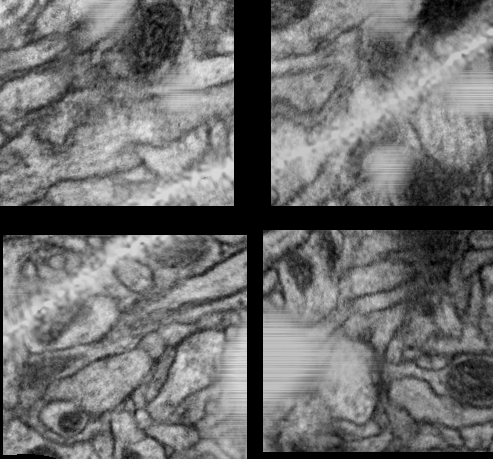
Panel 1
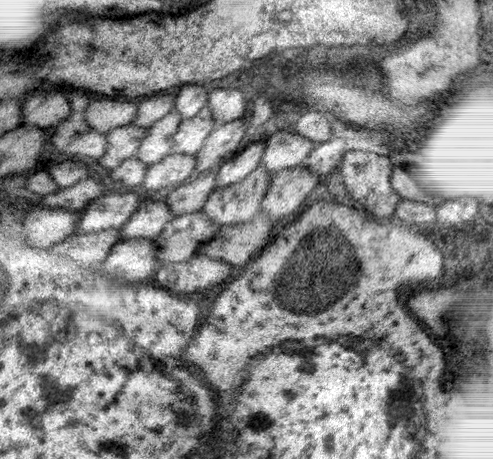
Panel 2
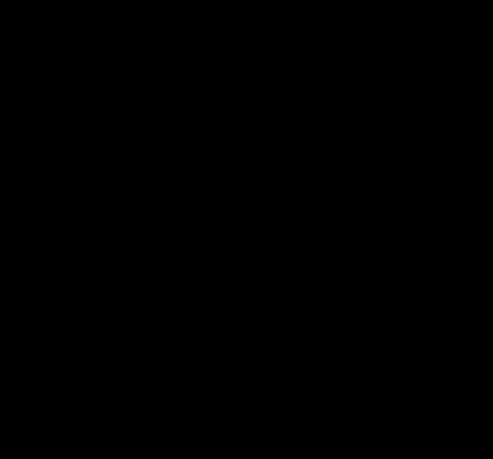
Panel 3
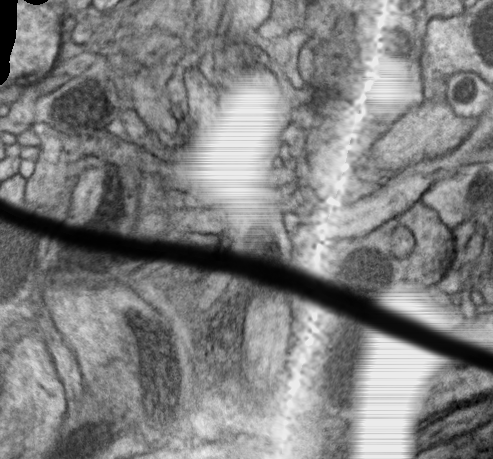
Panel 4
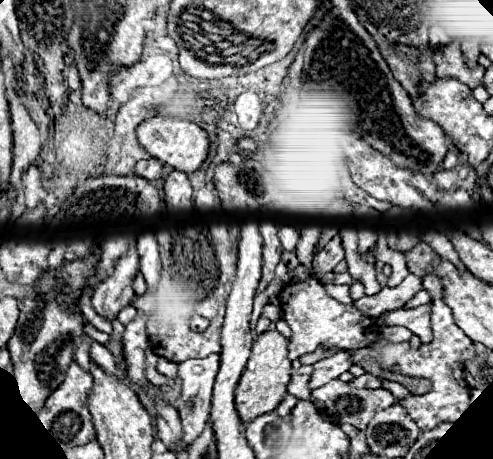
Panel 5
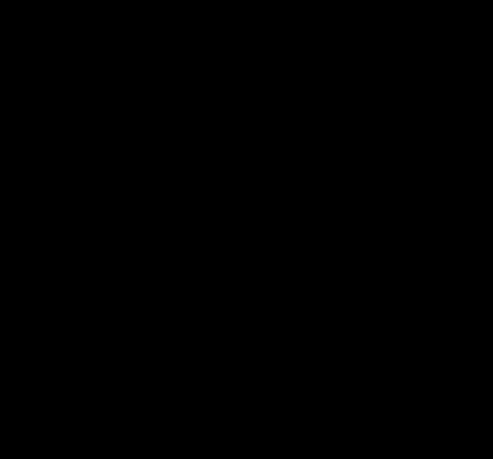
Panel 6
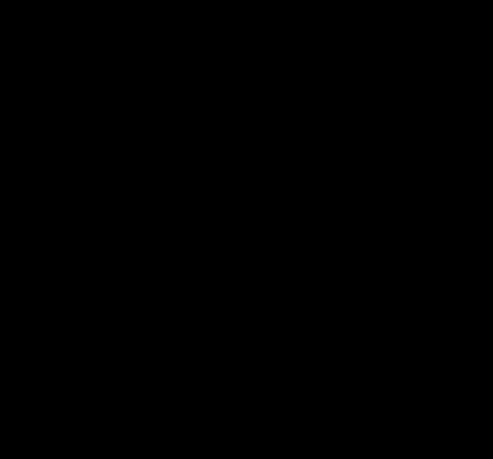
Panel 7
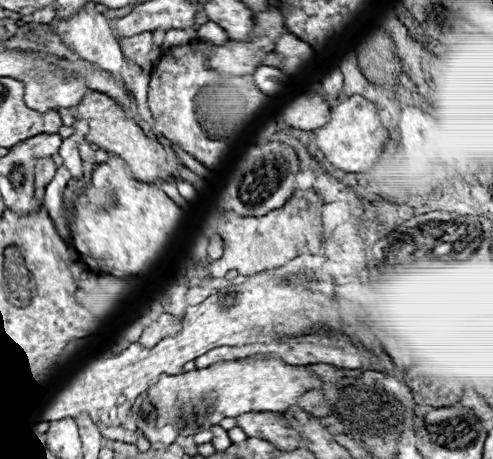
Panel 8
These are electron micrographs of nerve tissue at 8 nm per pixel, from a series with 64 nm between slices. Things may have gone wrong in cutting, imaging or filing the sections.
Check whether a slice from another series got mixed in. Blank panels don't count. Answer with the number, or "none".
2

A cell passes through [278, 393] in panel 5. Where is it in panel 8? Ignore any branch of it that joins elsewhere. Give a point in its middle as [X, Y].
[114, 127]

